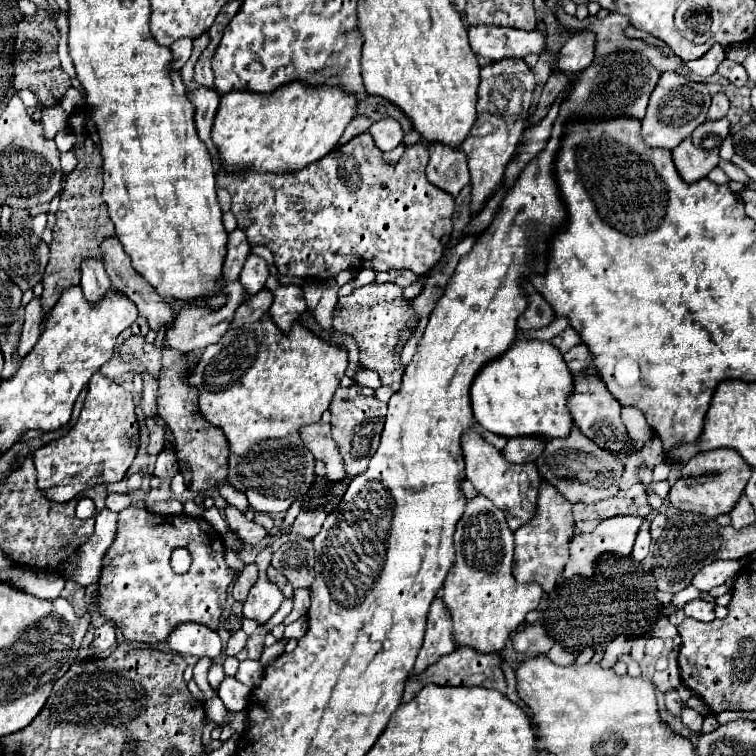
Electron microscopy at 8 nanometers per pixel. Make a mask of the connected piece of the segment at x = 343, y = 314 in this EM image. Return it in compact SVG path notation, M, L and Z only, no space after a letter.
M371 282L363 288L357 288L351 296L339 298L339 304L335 306L333 328L337 332L353 336L359 348L359 362L365 368L375 370L385 386L397 390L401 386L401 374L403 374L401 360L397 358L395 362L399 332L403 332L403 328L411 328L411 334L413 334L417 330L417 322L419 322L419 314L413 308L411 300L403 296L401 286Z

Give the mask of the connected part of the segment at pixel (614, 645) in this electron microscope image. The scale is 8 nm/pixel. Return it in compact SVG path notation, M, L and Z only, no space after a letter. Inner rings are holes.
M617 636L609 643L605 650L605 660L601 662L603 666L613 666L617 662L619 654L629 654L631 652L633 638L631 636Z

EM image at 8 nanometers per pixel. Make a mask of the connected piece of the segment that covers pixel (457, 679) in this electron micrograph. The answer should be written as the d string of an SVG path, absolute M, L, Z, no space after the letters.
M457 648L455 652L443 656L443 660L439 660L435 666L429 666L423 674L419 676L411 676L407 680L405 692L403 692L403 702L411 702L419 690L427 684L439 684L439 686L481 686L481 688L493 688L499 690L501 694L505 694L505 678L503 678L503 670L501 670L501 658L497 654L479 654L471 648Z

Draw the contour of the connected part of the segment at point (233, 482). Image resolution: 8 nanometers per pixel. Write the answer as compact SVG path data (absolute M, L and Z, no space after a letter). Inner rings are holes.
M259 320L255 324L247 324L243 328L237 328L237 330L227 330L223 334L223 338L211 346L207 346L199 358L199 362L195 364L193 372L189 374L189 380L193 388L197 388L199 392L199 412L205 416L207 422L211 422L213 426L221 428L221 432L227 436L227 444L231 448L231 454L229 454L229 486L233 486L235 490L243 492L251 504L251 508L255 512L265 512L265 514L279 514L279 512L285 512L295 500L303 498L307 494L307 490L311 488L313 484L313 468L315 468L315 458L311 456L311 452L307 452L305 444L301 442L299 438L299 428L307 426L307 424L315 424L321 420L321 414L329 408L331 400L333 400L333 394L335 390L339 388L339 382L341 378L345 376L345 370L347 370L347 352L343 348L335 348L333 344L317 338L313 332L309 332L305 326L301 324L293 324L293 330L291 334L281 334L281 330L271 322L271 320ZM269 470L269 484L257 484L255 482L255 476L261 476Z

